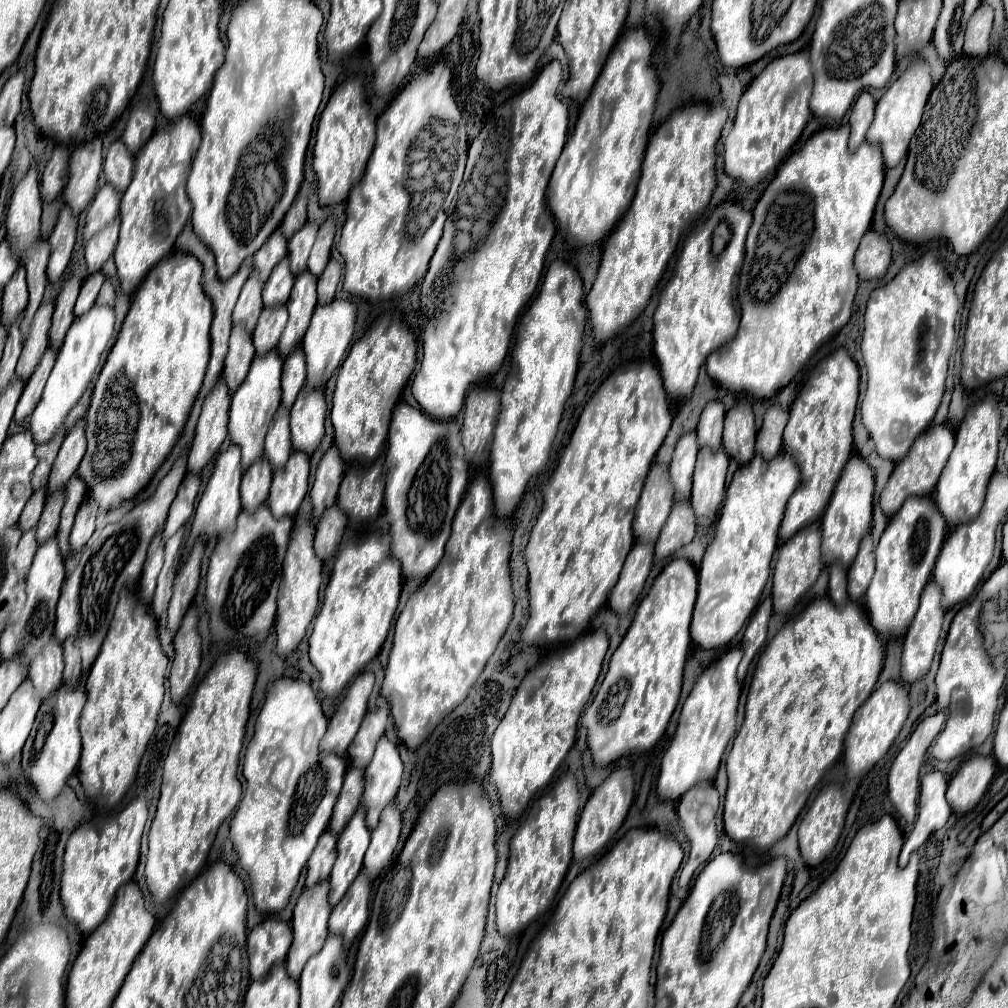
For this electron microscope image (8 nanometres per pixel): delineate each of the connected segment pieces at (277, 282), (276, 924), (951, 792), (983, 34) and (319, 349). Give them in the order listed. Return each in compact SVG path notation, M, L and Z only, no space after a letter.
M284 257L274 271L270 273L264 291L262 291L262 299L264 305L278 305L278 303L286 303L290 297L290 289L294 283L294 275L290 273L290 265L288 265L288 257Z
M266 919L256 925L248 935L250 979L262 979L272 965L284 963L292 945L292 929L284 921Z
M976 755L962 763L958 773L952 777L946 793L948 805L956 813L966 813L978 805L996 773L994 757Z
M982 3L974 15L970 17L966 31L964 31L964 53L970 57L986 57L988 55L988 37L990 37L990 29L992 29L992 17L994 11L990 5Z
M334 299L330 305L316 305L308 331L302 339L302 349L306 355L306 367L308 367L306 385L310 389L324 385L328 381L328 377L332 375L332 371L340 365L340 361L344 361L344 355L346 355L352 335L354 335L354 323L356 323L356 307L350 301Z

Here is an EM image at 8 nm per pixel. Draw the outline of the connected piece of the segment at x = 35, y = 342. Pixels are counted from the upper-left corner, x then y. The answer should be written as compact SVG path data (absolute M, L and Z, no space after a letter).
M42 303L34 315L34 321L30 325L30 333L28 333L24 347L22 347L22 357L18 359L18 365L16 365L16 375L22 381L30 379L30 373L36 369L42 353L48 347L48 329L50 329L52 311L54 311L52 303Z

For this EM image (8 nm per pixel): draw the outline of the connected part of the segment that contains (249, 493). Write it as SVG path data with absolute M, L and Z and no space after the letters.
M260 457L242 475L242 485L240 485L242 509L254 511L260 503L264 503L270 491L270 481L272 481L272 467L266 457Z

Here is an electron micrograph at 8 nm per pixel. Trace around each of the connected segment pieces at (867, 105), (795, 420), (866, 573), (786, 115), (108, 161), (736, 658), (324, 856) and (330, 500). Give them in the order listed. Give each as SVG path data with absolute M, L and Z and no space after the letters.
M862 91L850 113L850 143L848 143L850 151L856 151L858 145L864 141L864 135L874 119L874 107L876 107L876 103L874 103L872 95Z
M838 349L818 363L806 381L804 389L790 407L790 421L784 431L784 447L794 457L800 469L800 485L786 505L786 515L780 525L780 539L790 539L810 521L820 519L830 493L852 453L852 419L858 401L858 365L846 349Z
M866 533L854 563L848 569L848 595L852 601L860 601L866 593L870 579L874 575L874 543L872 535Z
M798 51L794 55L784 55L774 59L772 63L768 63L768 67L748 85L748 89L744 91L744 95L740 97L738 103L738 113L736 113L736 121L734 127L730 131L730 135L726 137L724 143L724 169L730 177L734 177L742 187L754 187L756 183L760 183L766 175L772 175L776 171L776 167L780 165L780 161L786 157L786 153L790 151L790 147L796 143L796 139L800 137L800 133L804 131L808 119L810 119L810 109L808 109L808 101L810 101L810 93L812 93L812 69L810 69L810 59L808 59L808 51Z
M122 139L114 141L108 147L102 171L104 171L106 181L114 185L118 193L124 193L128 189L132 181L132 173L134 173L134 155L128 151Z
M730 649L716 663L702 671L696 679L688 699L682 705L676 737L672 739L668 751L664 753L660 765L660 777L656 783L658 795L662 799L680 799L690 785L702 779L714 779L724 749L736 731L736 707L740 699L740 685L736 679L736 667L742 659L742 649Z
M326 829L318 839L318 845L308 861L306 887L314 887L318 881L324 881L330 875L336 861L336 839L338 835L334 835L330 829Z
M332 445L322 457L322 461L316 469L316 475L314 475L314 485L310 489L310 501L312 501L316 519L330 505L334 505L336 495L338 495L338 487L340 487L340 481L342 481L342 475L344 475L344 467L346 465L340 457L338 447Z

